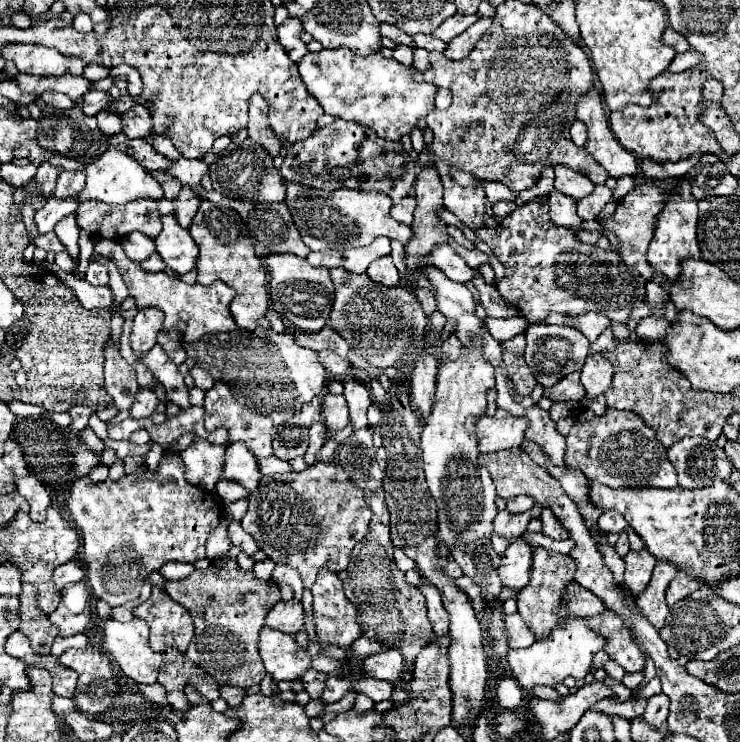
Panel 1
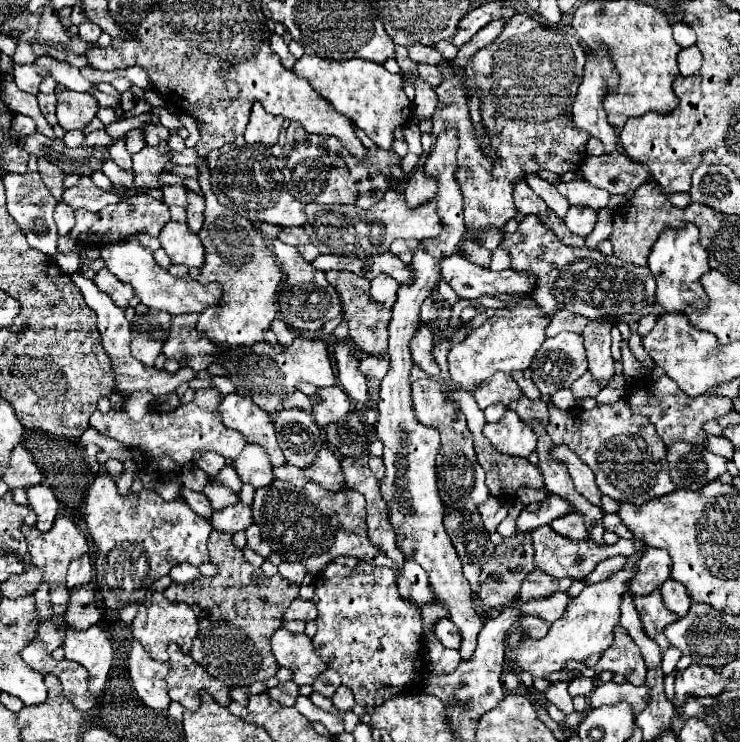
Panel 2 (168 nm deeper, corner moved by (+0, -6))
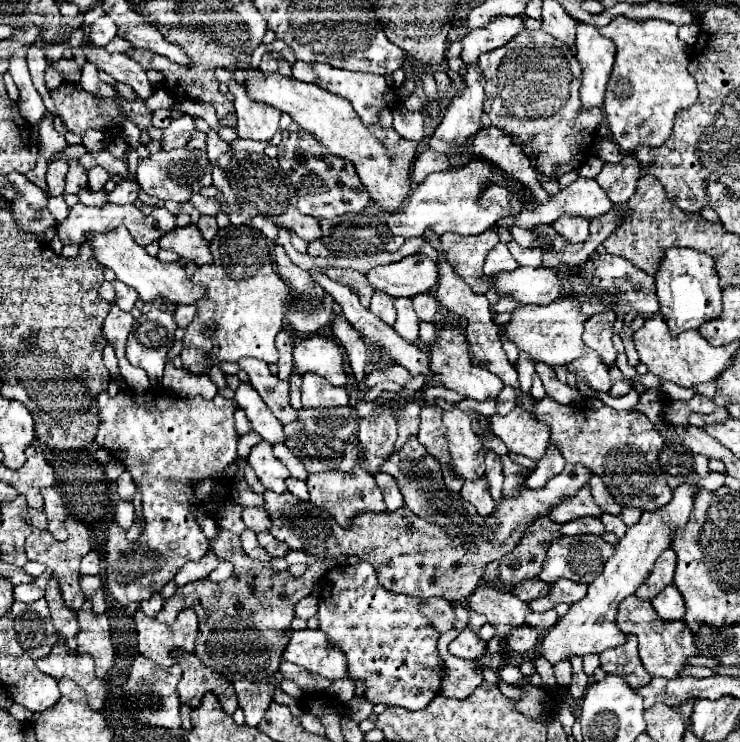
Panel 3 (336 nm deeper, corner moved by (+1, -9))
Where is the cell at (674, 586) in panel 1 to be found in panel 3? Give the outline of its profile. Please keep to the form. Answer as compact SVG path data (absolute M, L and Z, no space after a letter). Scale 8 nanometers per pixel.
M666 586L654 600L654 610L662 620L682 620L684 618L684 600L676 586Z

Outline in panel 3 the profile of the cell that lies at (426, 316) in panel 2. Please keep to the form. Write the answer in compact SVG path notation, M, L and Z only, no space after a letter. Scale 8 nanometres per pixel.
M416 294L412 298L412 302L414 302L414 310L416 310L416 314L418 314L420 320L434 322L440 306L438 306L438 300L432 294Z

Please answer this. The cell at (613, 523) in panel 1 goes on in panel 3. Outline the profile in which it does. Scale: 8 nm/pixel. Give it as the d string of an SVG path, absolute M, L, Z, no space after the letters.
M602 514L600 520L602 520L606 532L616 534L618 538L622 538L622 536L626 534L626 526L624 526L624 522L620 520L620 516L614 516L614 514Z

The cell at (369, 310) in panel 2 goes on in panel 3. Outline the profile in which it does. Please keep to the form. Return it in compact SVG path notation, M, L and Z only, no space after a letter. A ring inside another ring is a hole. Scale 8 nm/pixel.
M328 268L324 270L324 274L332 280L336 280L338 284L344 284L348 288L352 288L352 292L356 292L356 296L360 298L360 302L368 308L370 306L370 298L374 294L374 288L364 280L364 274L362 272L356 272L356 270L342 270L342 268ZM364 296L366 296L366 302L364 302Z

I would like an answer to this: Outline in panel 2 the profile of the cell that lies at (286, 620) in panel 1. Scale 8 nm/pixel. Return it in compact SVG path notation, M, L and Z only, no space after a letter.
M295 599L289 609L285 611L285 621L289 619L301 619L301 621L313 621L317 617L317 607L313 601Z

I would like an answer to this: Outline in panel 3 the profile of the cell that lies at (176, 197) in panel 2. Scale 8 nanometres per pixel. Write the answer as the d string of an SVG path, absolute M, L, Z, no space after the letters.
M192 194L188 200L200 214L216 214L220 210L220 204L214 198L204 198L202 194Z

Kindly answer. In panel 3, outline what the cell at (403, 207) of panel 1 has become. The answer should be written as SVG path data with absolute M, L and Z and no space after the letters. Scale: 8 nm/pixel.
M424 150L422 154L418 154L418 158L414 162L412 184L422 184L428 174L440 172L440 170L446 170L446 168L448 168L448 160L444 160L444 154L432 152L432 150Z

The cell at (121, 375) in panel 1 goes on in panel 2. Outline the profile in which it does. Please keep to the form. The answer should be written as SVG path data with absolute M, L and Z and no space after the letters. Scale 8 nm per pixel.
M73 273L71 275L73 283L81 289L87 305L97 313L99 317L99 333L103 337L103 347L105 351L109 353L111 357L111 363L113 363L113 371L115 371L115 389L117 393L121 395L131 395L135 391L155 391L155 397L161 397L161 395L169 395L169 393L175 393L175 389L185 383L185 381L191 381L197 377L197 373L189 367L183 367L179 369L177 373L167 373L165 369L155 369L155 367L147 367L147 365L141 365L141 361L137 361L133 355L131 355L131 349L129 349L129 321L125 319L125 313L123 309L119 309L117 305L113 305L113 301L109 299L109 295L101 293L97 289L97 285L93 285L91 279L85 279L83 275L79 273Z

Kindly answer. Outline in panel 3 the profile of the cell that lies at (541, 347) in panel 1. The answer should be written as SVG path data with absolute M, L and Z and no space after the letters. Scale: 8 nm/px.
M584 348L584 354L578 360L566 364L566 370L570 374L574 374L578 380L584 380L594 390L608 392L612 386L608 368L602 364L600 356L596 356L596 352L592 348Z

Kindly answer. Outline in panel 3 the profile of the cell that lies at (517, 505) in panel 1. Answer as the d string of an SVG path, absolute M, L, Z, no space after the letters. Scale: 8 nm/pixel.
M550 444L544 458L538 462L538 466L532 470L532 474L524 480L524 486L530 490L544 488L546 482L552 480L552 476L556 476L564 466L566 466L566 462L560 456L560 450L554 444Z

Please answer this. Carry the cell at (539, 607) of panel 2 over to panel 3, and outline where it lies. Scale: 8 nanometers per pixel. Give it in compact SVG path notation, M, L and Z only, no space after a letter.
M478 586L468 598L468 608L488 618L496 628L496 638L508 636L510 630L522 626L526 616L532 612L530 606L518 600L512 592L502 592L492 586Z

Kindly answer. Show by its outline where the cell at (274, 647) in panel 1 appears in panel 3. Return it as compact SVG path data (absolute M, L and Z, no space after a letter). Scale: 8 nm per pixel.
M300 630L294 632L288 646L282 652L282 660L306 668L310 674L336 680L346 678L344 672L344 654L336 648L328 648L324 632L320 630Z

